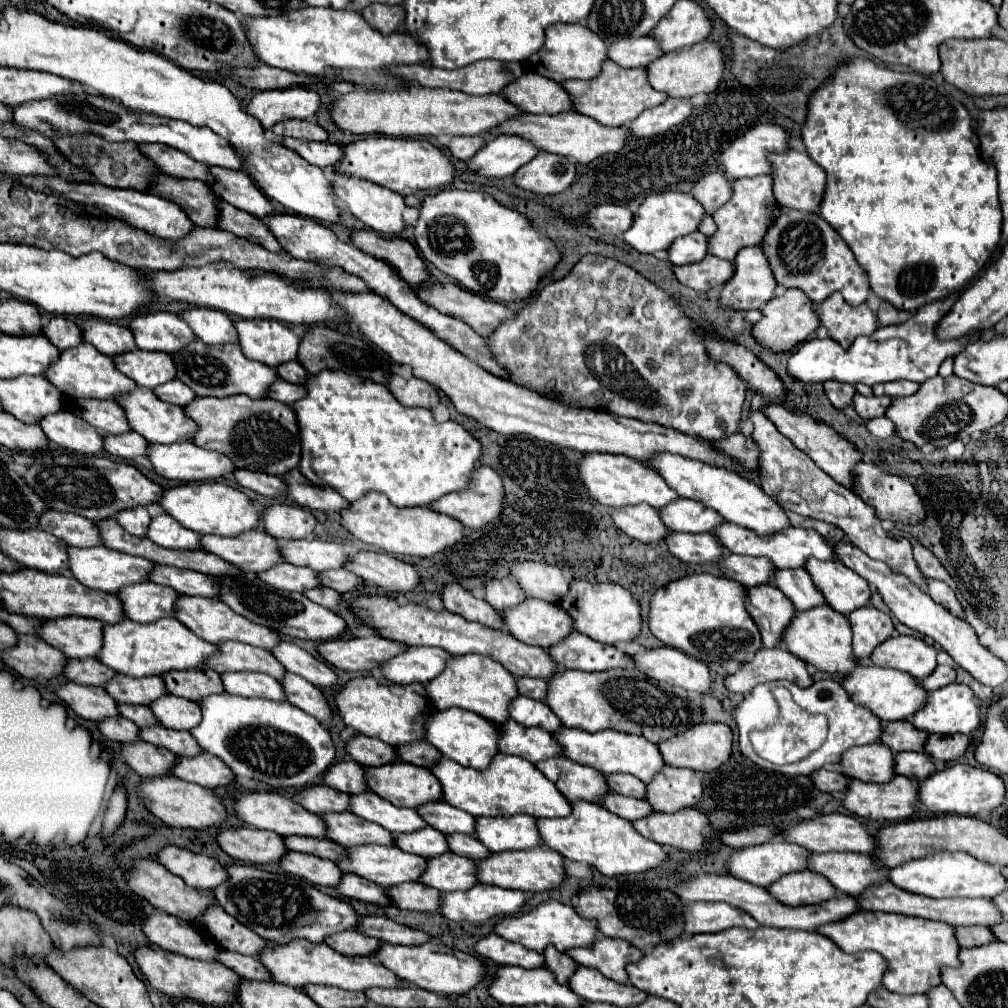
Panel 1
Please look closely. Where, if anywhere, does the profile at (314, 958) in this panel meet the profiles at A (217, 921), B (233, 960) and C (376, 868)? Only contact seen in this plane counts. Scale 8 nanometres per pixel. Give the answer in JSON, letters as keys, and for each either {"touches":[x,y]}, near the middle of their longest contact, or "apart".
{"A":{"touches":[264,950]},"B":{"touches":[267,968]},"C":"apart"}

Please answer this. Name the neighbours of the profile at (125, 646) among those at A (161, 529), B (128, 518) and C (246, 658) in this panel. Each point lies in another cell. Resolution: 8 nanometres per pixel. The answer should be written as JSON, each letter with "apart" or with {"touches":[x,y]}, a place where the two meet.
{"A":"apart","B":"apart","C":{"touches":[212,656]}}

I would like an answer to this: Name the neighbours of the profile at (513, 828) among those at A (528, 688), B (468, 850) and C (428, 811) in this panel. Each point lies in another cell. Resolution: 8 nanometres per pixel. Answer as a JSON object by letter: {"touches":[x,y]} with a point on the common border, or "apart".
{"A":"apart","B":{"touches":[483,843]},"C":{"touches":[476,826]}}

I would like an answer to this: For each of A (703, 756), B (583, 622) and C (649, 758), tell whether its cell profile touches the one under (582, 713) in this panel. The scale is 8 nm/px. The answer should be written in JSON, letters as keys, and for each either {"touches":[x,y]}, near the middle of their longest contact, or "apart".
{"A":{"touches":[682,732]},"B":"apart","C":{"touches":[613,729]}}

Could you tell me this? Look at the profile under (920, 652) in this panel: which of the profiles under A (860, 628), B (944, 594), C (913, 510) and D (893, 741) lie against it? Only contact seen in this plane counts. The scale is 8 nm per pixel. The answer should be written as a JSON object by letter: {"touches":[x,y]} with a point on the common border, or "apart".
{"A":{"touches":[878,645]},"B":"apart","C":"apart","D":"apart"}

